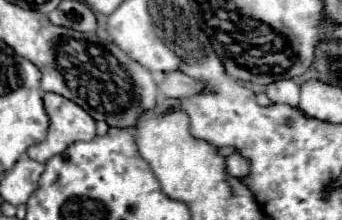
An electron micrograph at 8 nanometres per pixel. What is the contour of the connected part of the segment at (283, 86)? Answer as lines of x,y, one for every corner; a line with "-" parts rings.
284,79
284,81
270,83
266,87
266,95
270,97
272,103
286,103
286,105
296,107
298,97
300,97
300,87
292,79

